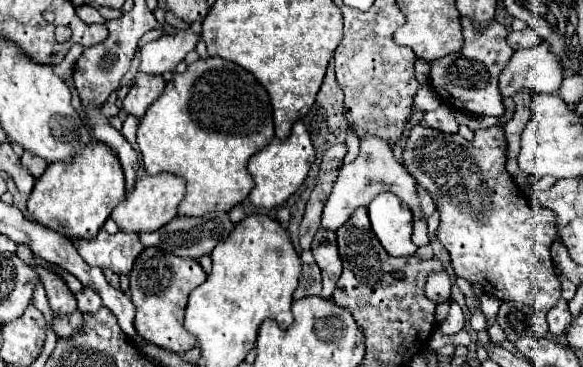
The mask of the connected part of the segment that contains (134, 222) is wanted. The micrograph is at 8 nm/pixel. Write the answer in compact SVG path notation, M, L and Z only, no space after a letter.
M161 172L161 174L155 174L155 176L145 174L137 180L133 192L111 212L111 218L117 222L119 230L125 230L125 232L155 232L177 216L177 206L183 200L183 194L185 194L185 180L181 176L171 174L171 172Z

